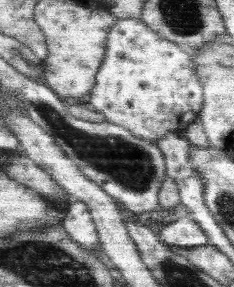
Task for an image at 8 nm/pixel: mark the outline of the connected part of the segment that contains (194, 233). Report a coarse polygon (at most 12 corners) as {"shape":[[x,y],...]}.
{"shape":[[190,215],[163,225],[168,246],[209,245],[203,227]]}

